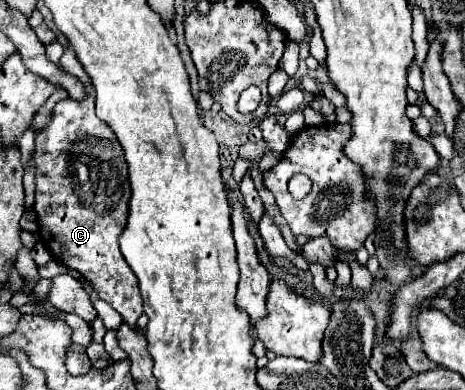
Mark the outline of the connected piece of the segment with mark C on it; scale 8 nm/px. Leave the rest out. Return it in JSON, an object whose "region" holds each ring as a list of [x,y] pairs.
{"region":[[[66,48],[59,64],[65,72],[83,82],[87,96],[83,100],[65,98],[57,102],[51,122],[39,130],[35,138],[35,212],[39,234],[57,262],[81,272],[81,276],[93,284],[99,298],[109,302],[125,324],[135,326],[137,318],[143,314],[141,294],[137,292],[137,278],[129,272],[117,248],[117,236],[121,228],[125,228],[131,196],[127,164],[111,126],[95,114],[91,80],[75,56],[73,49]]]}

